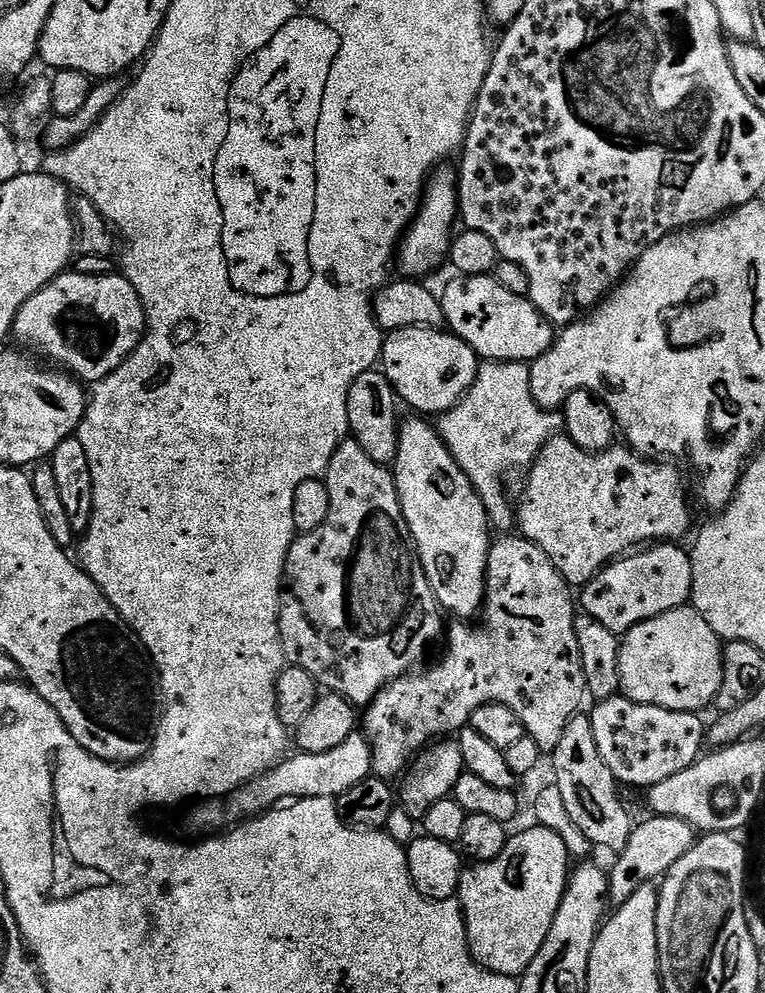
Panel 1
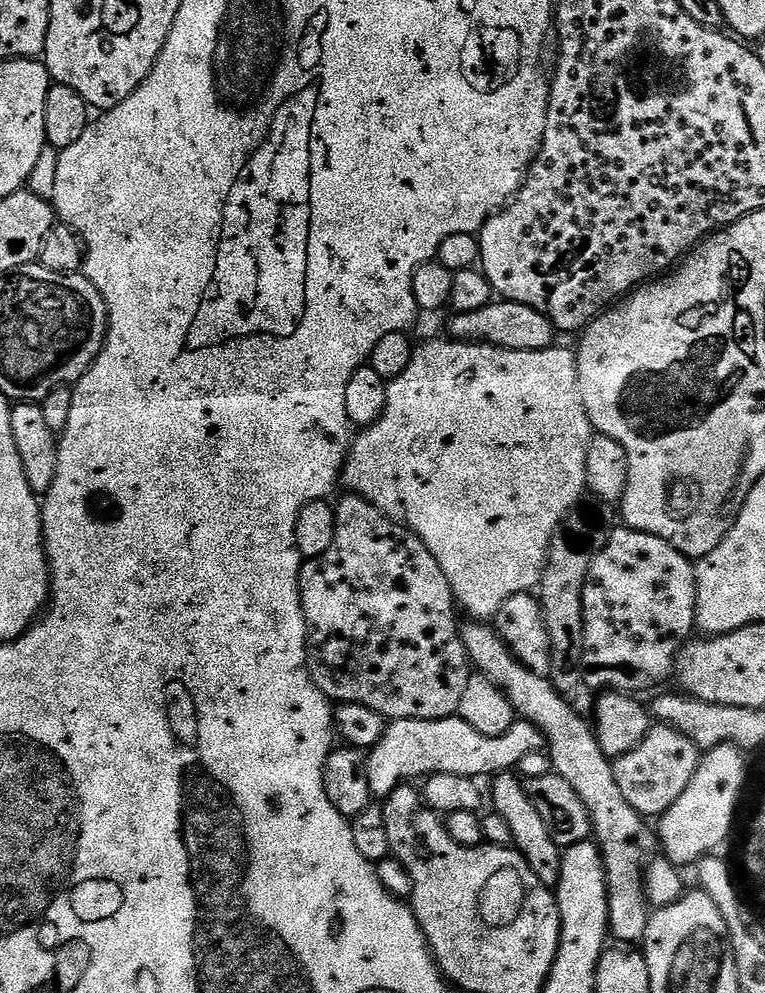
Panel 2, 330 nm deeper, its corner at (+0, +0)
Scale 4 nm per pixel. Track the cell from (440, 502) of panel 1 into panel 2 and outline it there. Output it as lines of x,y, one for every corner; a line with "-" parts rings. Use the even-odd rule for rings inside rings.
488,622
464,624
462,635
471,667
479,675
488,676
510,698
517,717
529,720
544,736
546,752
552,755
555,775
566,778
592,819
592,836
598,845
608,883
608,926
613,937
632,946
643,941
648,925
650,905
644,898
644,870
653,855
648,844
636,844
644,836
645,817
640,815
618,790
614,782
612,760
598,746
593,725
588,724
568,705
569,697
559,692
551,680
530,670
508,649
508,643

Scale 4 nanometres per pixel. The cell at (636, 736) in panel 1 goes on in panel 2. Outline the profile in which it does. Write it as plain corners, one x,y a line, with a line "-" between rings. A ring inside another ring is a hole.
660,722
648,731
638,746
634,746
634,750
612,760
614,782
618,782
618,790
622,790
626,802
630,802
641,816
659,818
678,802
678,798
682,798
682,790
690,786
690,778
694,778
698,770
701,755
701,748
686,734
667,722

